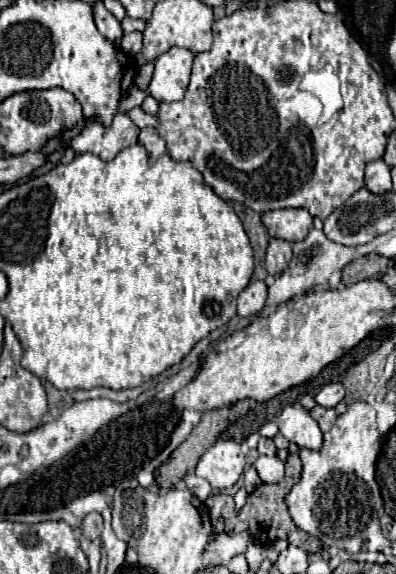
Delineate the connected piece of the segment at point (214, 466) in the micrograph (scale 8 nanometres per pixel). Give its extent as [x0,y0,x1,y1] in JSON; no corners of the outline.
[197,441,245,489]

